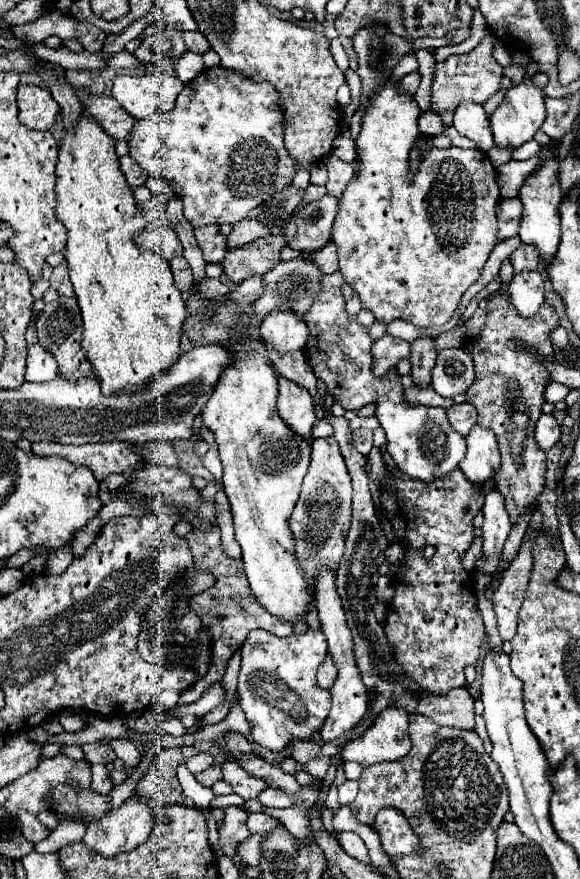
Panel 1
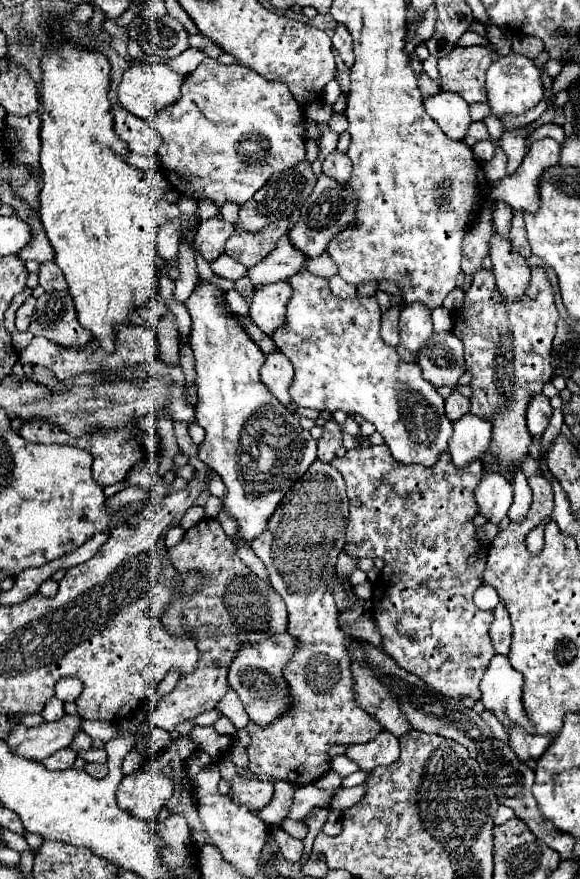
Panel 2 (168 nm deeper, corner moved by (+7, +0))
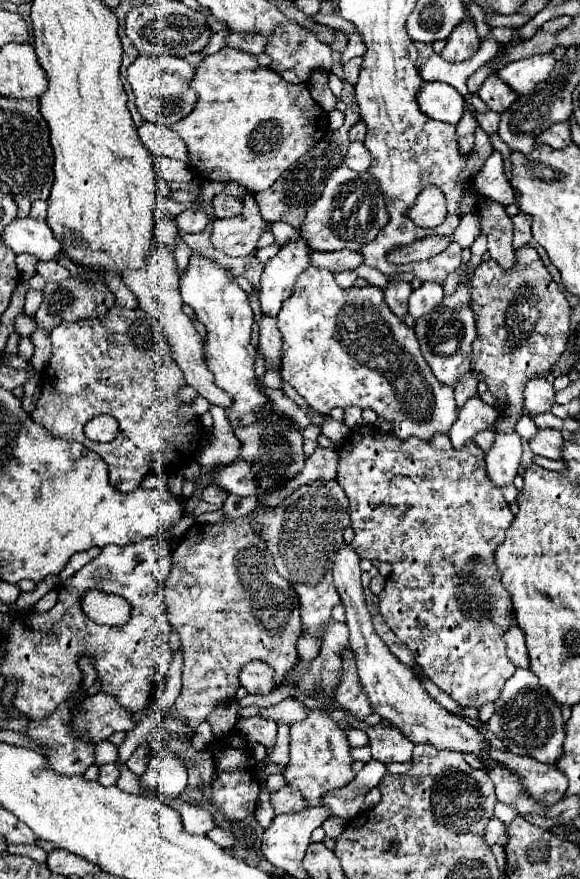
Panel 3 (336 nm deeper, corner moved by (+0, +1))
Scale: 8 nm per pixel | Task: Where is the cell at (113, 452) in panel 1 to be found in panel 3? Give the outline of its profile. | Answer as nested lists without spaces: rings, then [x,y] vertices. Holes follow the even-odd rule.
[[[115,305],[103,321],[55,327],[51,345],[53,355],[45,369],[43,393],[31,419],[53,437],[79,441],[99,453],[109,465],[109,481],[117,491],[129,493],[147,473],[159,474],[168,466],[183,466],[195,458],[203,427],[193,409],[177,399],[179,387],[185,385],[183,373],[163,341],[163,331],[147,313]],[[101,413],[119,421],[119,433],[111,443],[93,443],[83,433],[87,421]]]

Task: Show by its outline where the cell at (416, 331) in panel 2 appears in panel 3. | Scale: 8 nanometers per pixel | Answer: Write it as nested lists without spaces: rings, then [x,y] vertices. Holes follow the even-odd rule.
[[[421,285],[409,297],[409,315],[413,315],[415,319],[423,319],[435,311],[441,299],[443,285]]]

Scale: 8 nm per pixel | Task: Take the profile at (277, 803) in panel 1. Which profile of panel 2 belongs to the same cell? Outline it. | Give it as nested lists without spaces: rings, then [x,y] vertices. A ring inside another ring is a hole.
[[[316,784],[310,786],[300,786],[296,788],[294,794],[294,804],[290,808],[290,818],[292,820],[304,820],[306,816],[312,814],[314,808],[332,808],[332,798],[336,796],[338,790],[320,790]]]

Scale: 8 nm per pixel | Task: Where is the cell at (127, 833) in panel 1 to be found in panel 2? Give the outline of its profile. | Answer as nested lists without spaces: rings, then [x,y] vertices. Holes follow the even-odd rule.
[[[138,770],[118,784],[118,804],[136,818],[154,818],[174,794],[174,782],[164,772]]]

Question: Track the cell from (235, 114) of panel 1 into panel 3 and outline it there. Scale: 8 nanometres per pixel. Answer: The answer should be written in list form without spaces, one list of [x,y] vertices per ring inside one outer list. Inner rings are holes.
[[[225,47],[219,53],[205,57],[195,69],[191,89],[197,93],[195,109],[191,115],[175,123],[175,131],[187,143],[191,171],[195,177],[209,181],[235,181],[249,193],[269,189],[285,169],[289,169],[321,139],[327,127],[327,113],[313,101],[305,85],[283,81],[275,71],[259,67],[257,59],[249,53],[239,53]]]

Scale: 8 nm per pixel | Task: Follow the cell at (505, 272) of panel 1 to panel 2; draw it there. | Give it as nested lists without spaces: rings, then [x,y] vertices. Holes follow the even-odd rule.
[[[496,202],[494,204],[494,230],[504,238],[510,232],[510,220],[512,220],[512,212],[508,210],[508,206],[504,206],[504,202]]]

